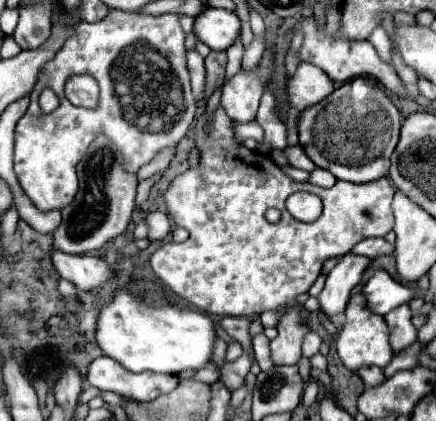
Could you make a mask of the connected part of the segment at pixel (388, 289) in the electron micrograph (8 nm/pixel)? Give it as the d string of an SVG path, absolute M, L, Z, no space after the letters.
M375 270L361 292L367 298L367 308L381 316L413 298L413 290L393 280L385 270Z

